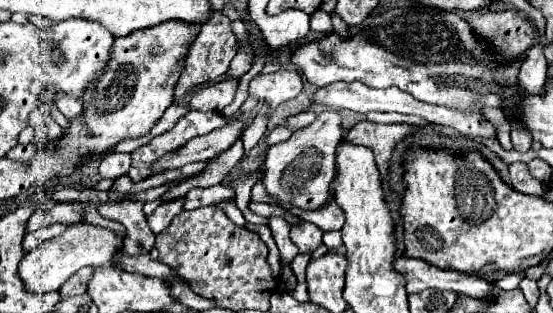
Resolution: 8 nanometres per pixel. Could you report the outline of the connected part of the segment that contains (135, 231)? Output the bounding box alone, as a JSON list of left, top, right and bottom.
[97,199,155,255]

